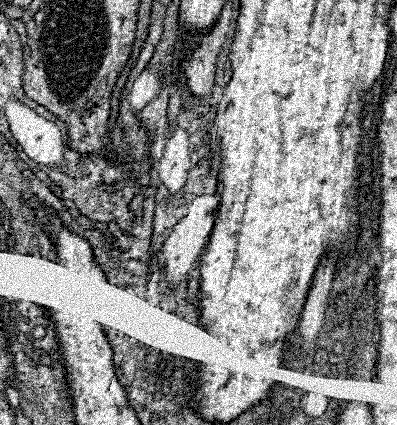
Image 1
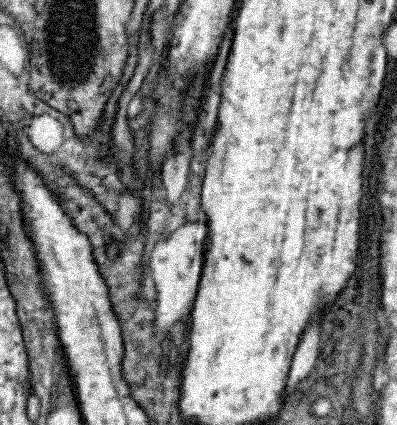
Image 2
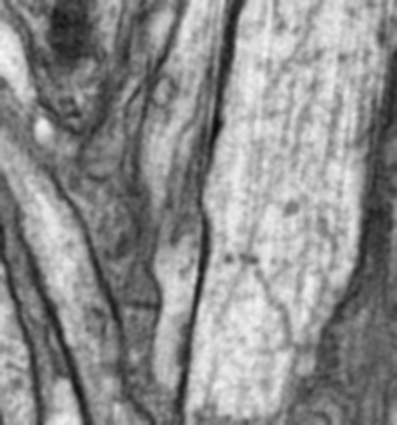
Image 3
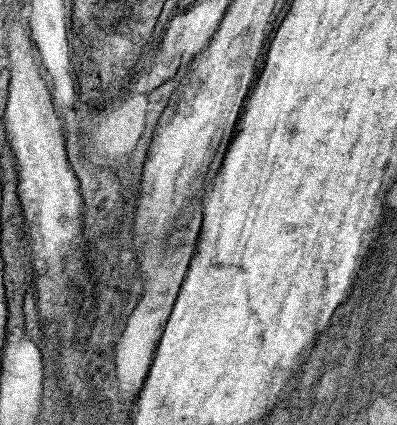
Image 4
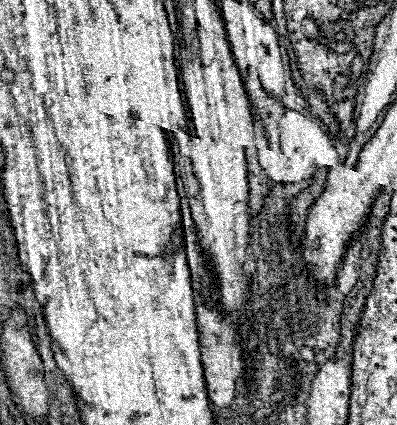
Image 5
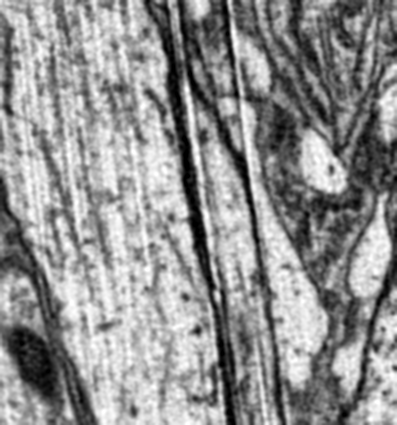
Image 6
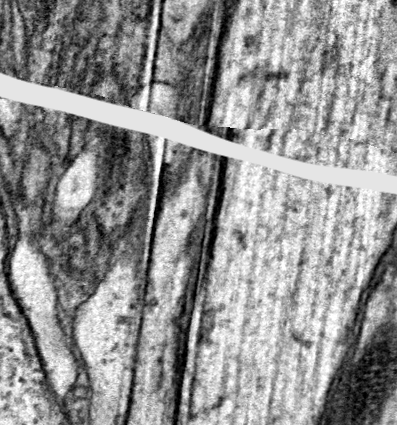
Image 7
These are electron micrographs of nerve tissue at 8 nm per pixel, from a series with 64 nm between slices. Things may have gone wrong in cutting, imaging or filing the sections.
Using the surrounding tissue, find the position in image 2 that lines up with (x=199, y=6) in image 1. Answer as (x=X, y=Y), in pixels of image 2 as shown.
(x=195, y=22)

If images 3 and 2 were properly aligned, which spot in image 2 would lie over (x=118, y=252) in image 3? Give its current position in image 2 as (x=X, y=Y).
(x=117, y=251)

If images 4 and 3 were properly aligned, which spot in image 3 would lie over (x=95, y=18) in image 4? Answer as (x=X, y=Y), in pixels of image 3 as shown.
(x=56, y=44)

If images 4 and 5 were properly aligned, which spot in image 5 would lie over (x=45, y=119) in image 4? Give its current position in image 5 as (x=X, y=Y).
(x=378, y=154)

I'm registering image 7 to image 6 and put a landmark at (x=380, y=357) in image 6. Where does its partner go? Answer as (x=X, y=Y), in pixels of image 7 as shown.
(x=26, y=367)

